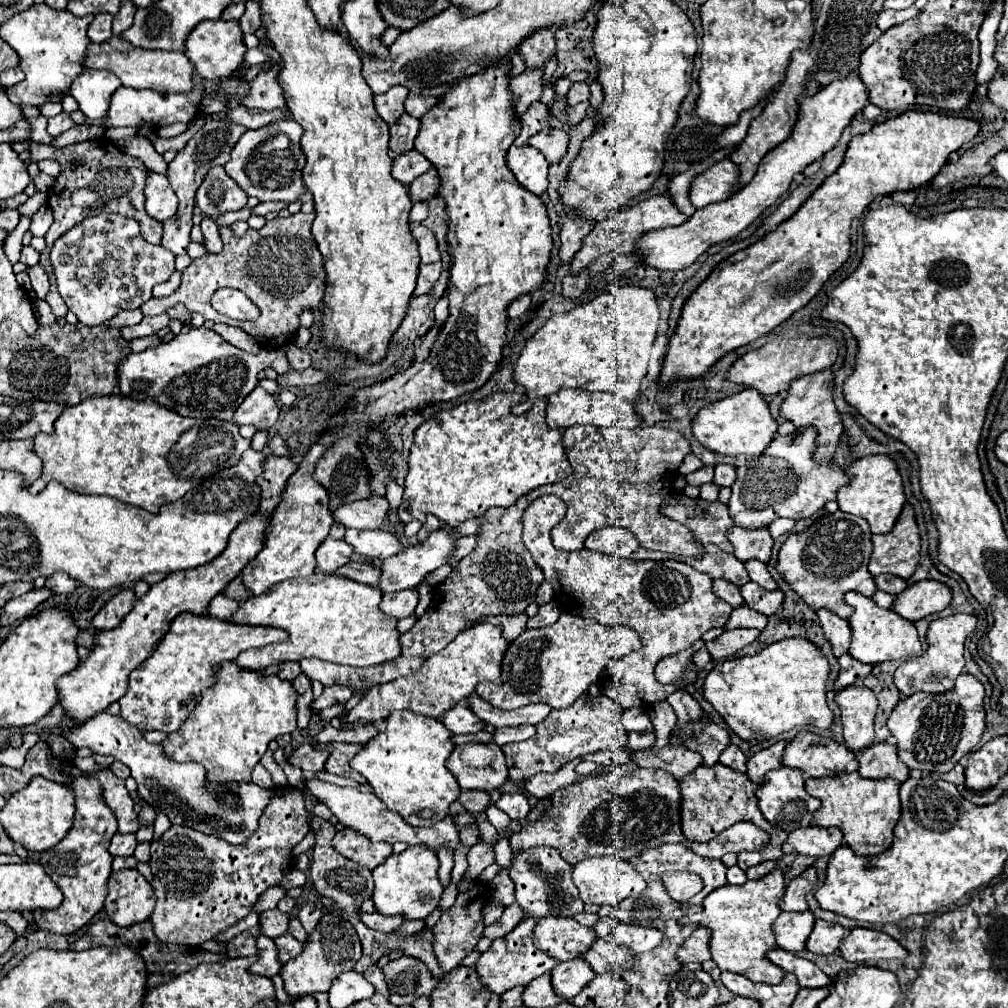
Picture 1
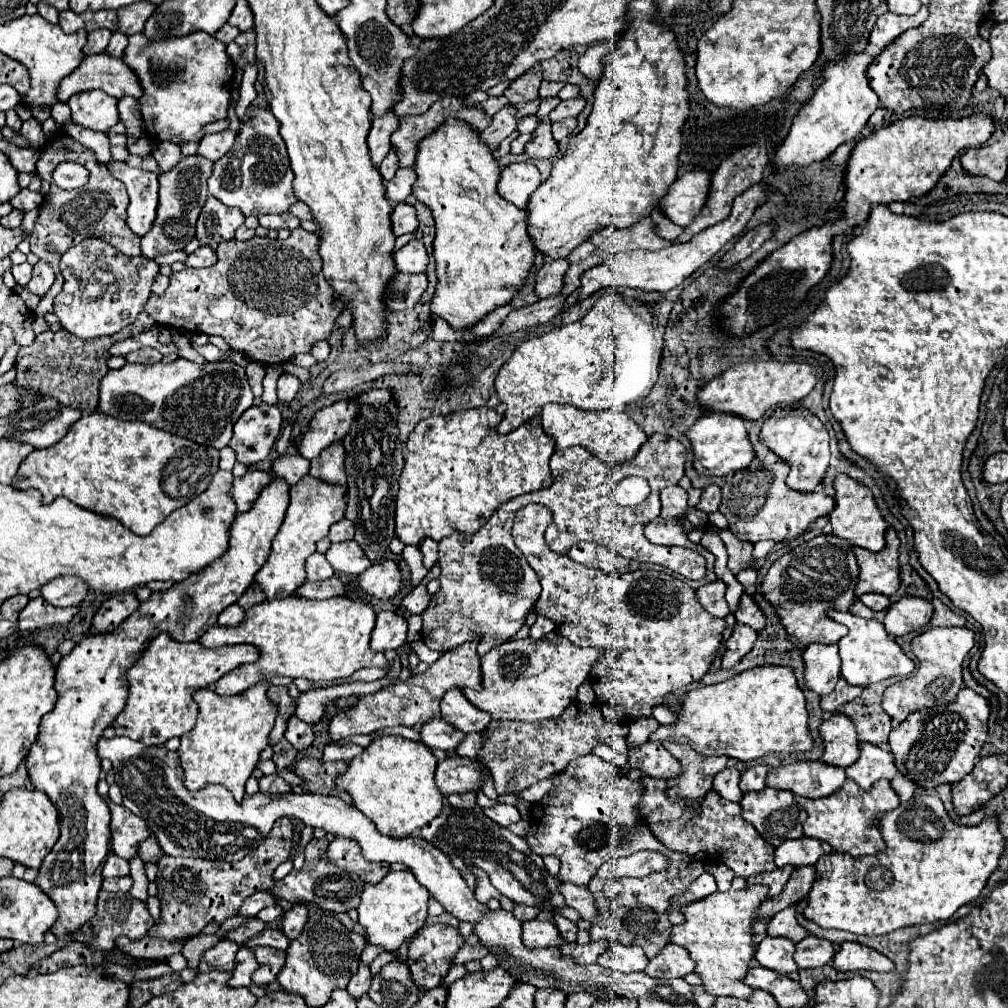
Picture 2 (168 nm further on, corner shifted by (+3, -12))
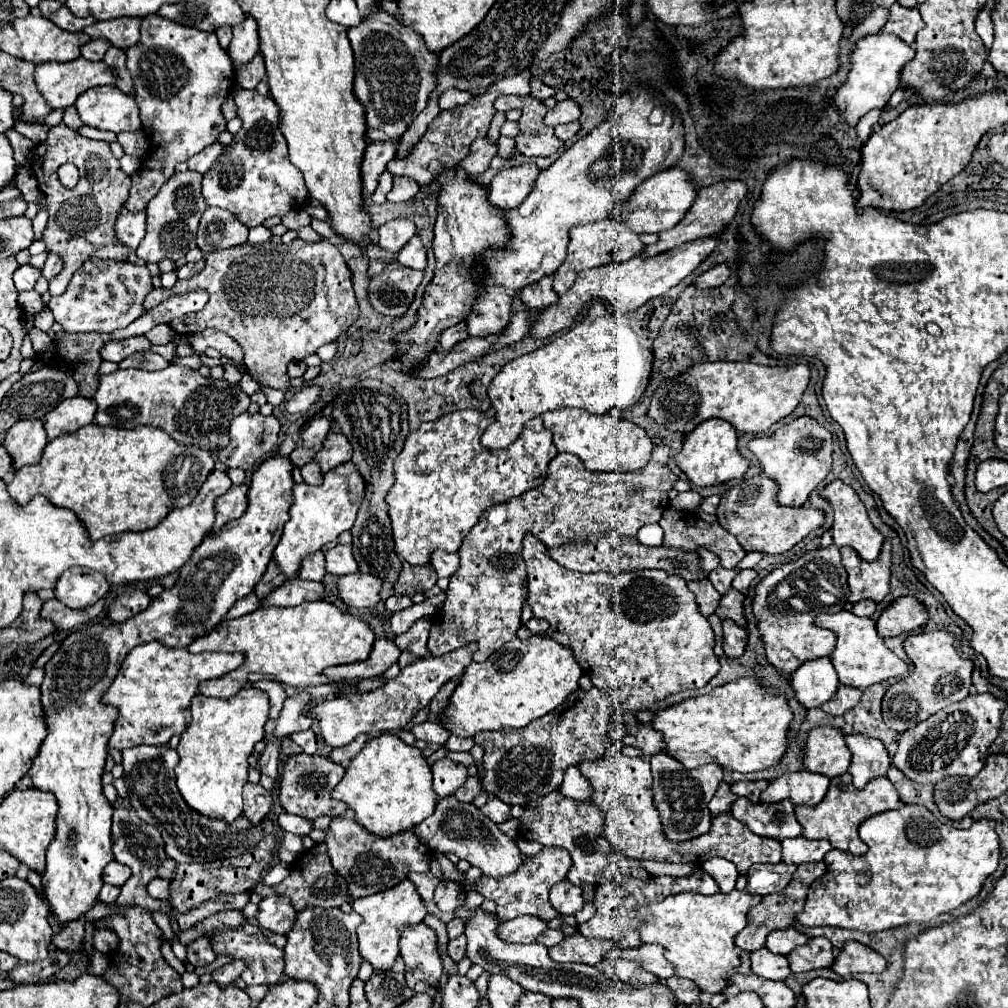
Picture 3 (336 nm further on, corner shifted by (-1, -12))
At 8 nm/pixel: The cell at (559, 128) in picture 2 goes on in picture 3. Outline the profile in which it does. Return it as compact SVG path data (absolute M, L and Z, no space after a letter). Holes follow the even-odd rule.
M575 121L575 123L569 123L569 125L559 125L559 127L555 127L555 135L557 135L561 141L569 141L571 137L577 135L579 129L581 129L581 125Z

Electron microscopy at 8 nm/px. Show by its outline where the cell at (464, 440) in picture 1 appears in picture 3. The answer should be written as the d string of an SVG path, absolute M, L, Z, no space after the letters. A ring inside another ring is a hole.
M453 411L437 421L421 423L415 433L409 433L405 439L403 451L397 455L395 461L395 483L389 489L385 501L389 505L389 519L393 527L393 541L395 553L407 561L409 565L429 565L431 553L441 551L457 551L469 533L469 529L479 521L481 513L491 505L505 503L511 497L517 497L529 489L539 487L547 477L549 461L559 453L553 445L551 433L545 429L541 417L531 419L523 433L505 449L491 451L481 445L481 433L490 425L494 418L483 415L481 411Z

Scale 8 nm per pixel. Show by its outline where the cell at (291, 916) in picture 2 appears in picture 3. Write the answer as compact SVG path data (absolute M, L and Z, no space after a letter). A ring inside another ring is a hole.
M271 895L259 903L259 911L255 915L255 921L271 933L287 935L289 929L293 927L293 921L295 921L295 909L289 905L289 897Z

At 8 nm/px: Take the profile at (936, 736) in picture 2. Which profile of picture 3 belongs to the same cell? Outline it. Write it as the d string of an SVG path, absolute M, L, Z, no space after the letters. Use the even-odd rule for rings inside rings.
M991 693L969 695L965 701L949 705L949 709L935 713L921 725L909 729L909 733L903 733L897 741L893 763L915 783L935 783L947 775L975 777L983 769L987 749L999 735L1001 713L1005 707L1007 703Z

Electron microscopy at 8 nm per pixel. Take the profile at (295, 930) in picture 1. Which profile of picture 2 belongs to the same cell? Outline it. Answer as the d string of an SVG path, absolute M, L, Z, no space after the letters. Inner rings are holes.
M267 929L261 937L249 941L249 947L257 947L257 945L269 945L269 947L275 947L275 949L287 949L289 947L289 939L285 937L285 933L281 929Z

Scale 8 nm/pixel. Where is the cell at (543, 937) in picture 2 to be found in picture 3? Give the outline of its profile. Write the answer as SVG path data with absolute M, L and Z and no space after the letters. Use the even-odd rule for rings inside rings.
M515 917L515 919L503 921L497 929L497 935L505 943L533 943L545 929L547 925L539 919Z

